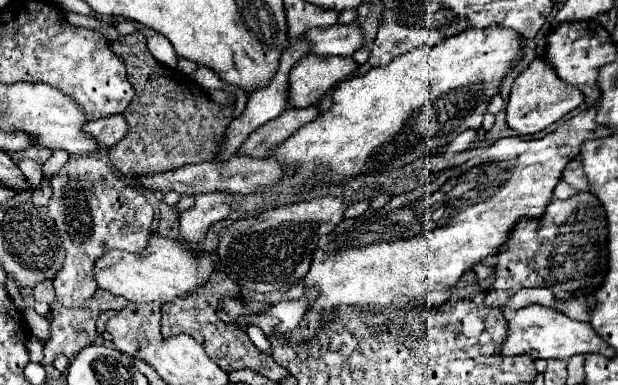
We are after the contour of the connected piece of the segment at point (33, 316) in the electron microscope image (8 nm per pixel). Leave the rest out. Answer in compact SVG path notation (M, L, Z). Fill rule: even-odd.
M27 308L25 310L25 314L23 314L23 318L25 318L25 322L27 322L27 326L29 326L29 330L41 340L41 342L47 342L49 338L51 338L51 332L49 332L49 322L47 322L47 318L43 318L43 316L39 316L35 310L31 310L31 308Z

